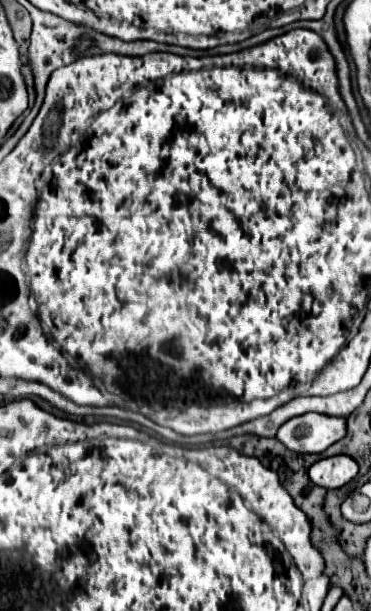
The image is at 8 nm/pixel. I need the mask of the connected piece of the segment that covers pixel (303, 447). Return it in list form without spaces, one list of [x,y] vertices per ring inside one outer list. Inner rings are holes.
[[[321,413],[293,417],[277,431],[277,439],[295,453],[323,453],[341,437],[345,437],[345,419]]]

